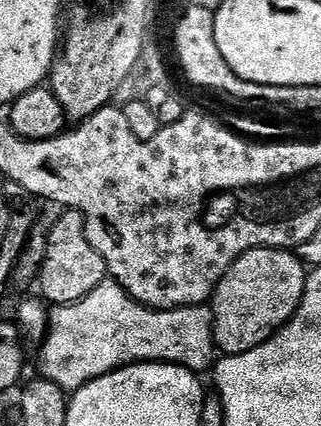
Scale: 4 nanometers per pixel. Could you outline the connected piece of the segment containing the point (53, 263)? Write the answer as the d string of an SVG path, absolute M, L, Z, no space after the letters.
M64 211L59 215L61 217L53 223L52 229L47 230L48 246L38 278L39 296L52 307L78 303L108 277L108 268L102 255L98 255L90 239L86 239L83 217L71 211Z

